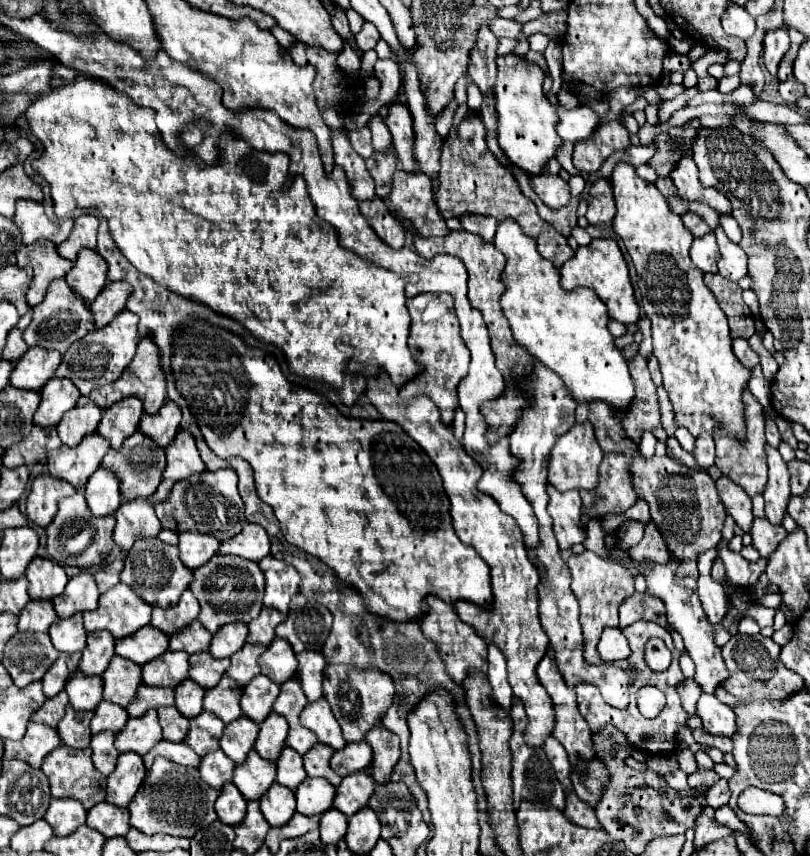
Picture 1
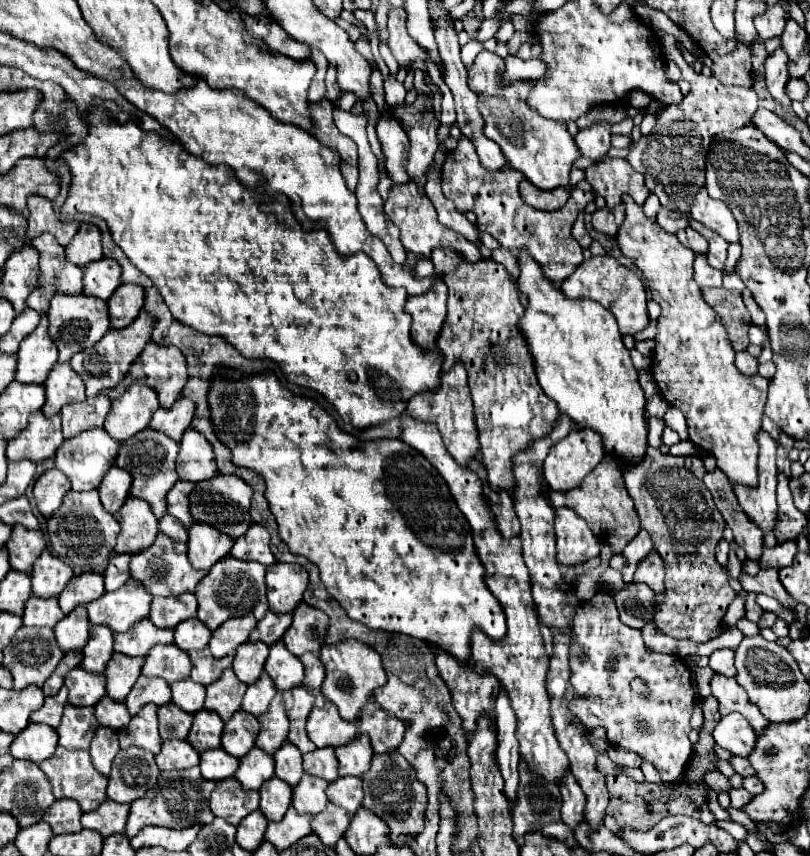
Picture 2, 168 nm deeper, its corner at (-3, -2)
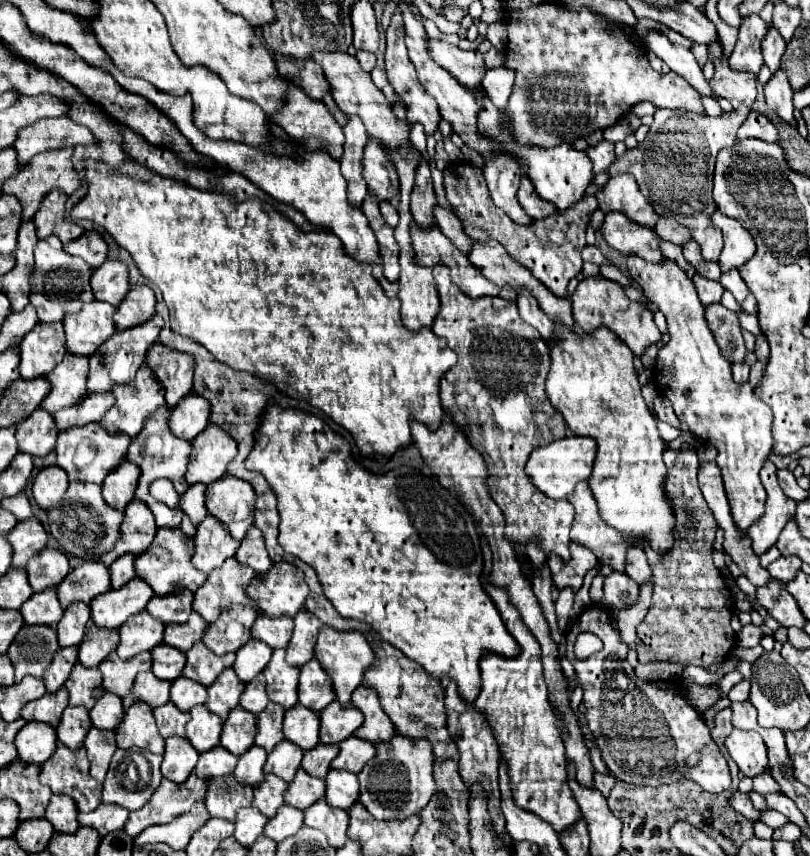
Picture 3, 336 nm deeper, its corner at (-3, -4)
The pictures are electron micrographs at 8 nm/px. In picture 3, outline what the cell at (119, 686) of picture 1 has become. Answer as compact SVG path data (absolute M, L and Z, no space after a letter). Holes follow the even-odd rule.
M112 650L112 654L108 654L108 658L100 664L100 672L104 676L104 690L118 694L120 698L128 696L134 686L136 674L142 670L150 670L150 666L150 654L138 654L136 658L120 660L118 654Z

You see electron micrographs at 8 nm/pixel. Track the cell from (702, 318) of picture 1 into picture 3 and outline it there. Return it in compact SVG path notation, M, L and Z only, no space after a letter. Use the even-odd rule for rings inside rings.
M608 212L600 232L614 250L628 254L626 264L630 278L640 284L646 296L666 316L670 340L658 350L654 364L654 386L660 396L672 402L680 422L688 424L694 436L718 450L716 464L722 468L724 488L730 500L734 522L740 530L748 530L748 526L756 522L760 514L764 514L766 492L758 472L774 444L770 432L772 410L754 394L750 384L736 384L732 380L732 364L722 356L714 334L708 328L704 304L700 302L692 280L674 260L662 256L652 230L632 222L626 214Z

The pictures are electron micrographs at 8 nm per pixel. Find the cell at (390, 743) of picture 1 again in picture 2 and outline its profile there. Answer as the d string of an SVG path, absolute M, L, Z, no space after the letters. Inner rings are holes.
M370 700L360 712L360 730L370 736L376 754L388 754L400 746L406 726L402 720L384 712L374 700Z

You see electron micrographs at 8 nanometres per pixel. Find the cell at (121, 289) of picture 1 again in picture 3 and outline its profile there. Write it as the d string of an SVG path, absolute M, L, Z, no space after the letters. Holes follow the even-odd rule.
M132 286L128 296L120 302L116 314L114 314L114 322L116 322L116 330L128 330L132 326L142 324L144 320L154 316L154 306L156 306L156 298L152 288L148 286Z

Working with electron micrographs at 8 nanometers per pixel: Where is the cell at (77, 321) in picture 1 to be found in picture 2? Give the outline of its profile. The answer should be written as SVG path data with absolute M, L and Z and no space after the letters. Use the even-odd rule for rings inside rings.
M56 294L52 298L50 310L48 310L48 320L50 320L50 328L48 334L50 338L56 342L58 350L60 350L60 358L58 362L68 362L76 352L82 352L84 348L92 348L92 344L96 344L104 332L108 332L110 320L108 320L108 304L106 300L96 300L84 294Z

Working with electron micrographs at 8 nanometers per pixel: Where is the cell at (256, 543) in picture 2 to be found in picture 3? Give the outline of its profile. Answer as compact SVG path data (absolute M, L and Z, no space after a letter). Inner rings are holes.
M252 526L246 534L246 538L240 542L240 548L234 556L240 564L252 566L258 574L264 574L264 570L272 568L272 560L264 548L264 538L256 526Z

